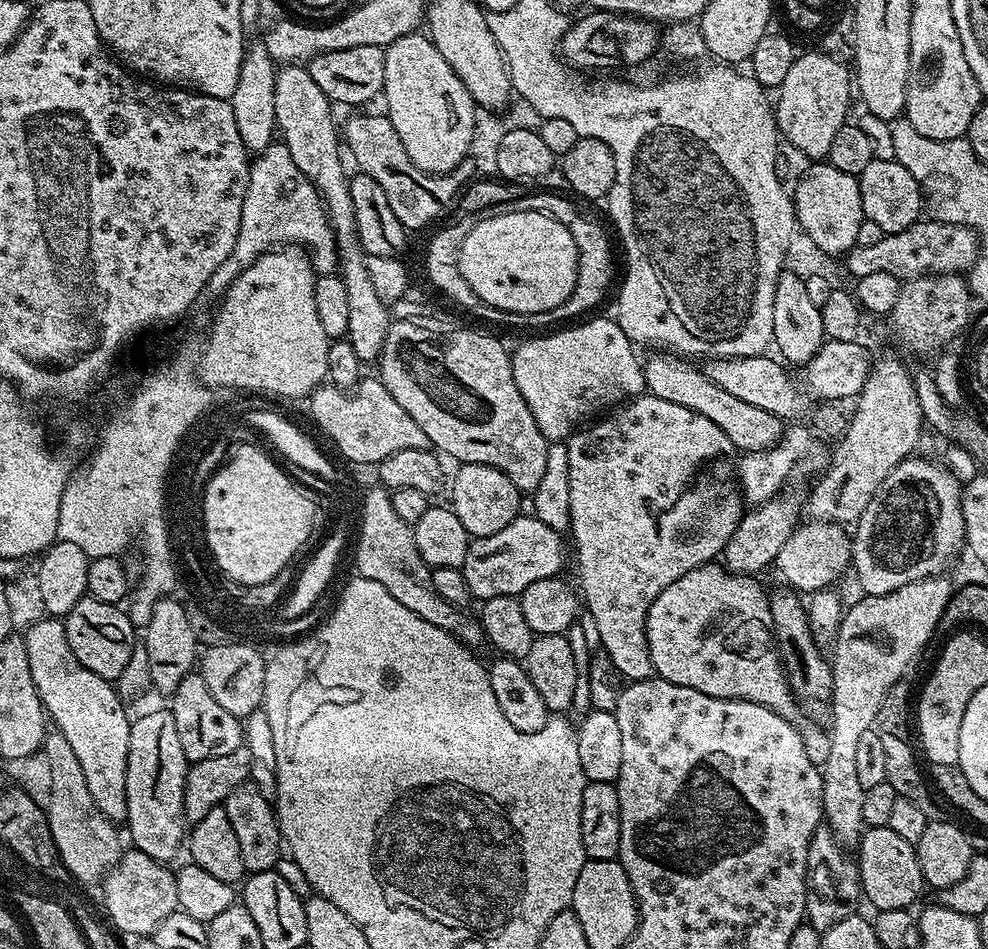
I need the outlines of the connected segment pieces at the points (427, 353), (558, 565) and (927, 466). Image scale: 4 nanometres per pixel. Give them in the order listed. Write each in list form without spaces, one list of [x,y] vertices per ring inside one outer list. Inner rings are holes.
[[[409,318],[389,323],[378,361],[378,378],[386,390],[394,394],[402,410],[422,426],[429,445],[437,453],[453,456],[460,464],[494,466],[502,470],[521,493],[533,493],[546,471],[550,441],[538,428],[538,422],[534,422],[534,414],[530,414],[530,406],[526,398],[522,398],[518,382],[514,382],[509,349],[504,349],[498,337],[475,332],[472,328],[443,328],[440,324],[428,323]]]
[[[521,514],[498,534],[477,536],[469,543],[463,566],[472,600],[483,602],[499,596],[519,597],[533,582],[559,577],[564,568],[564,540],[559,531],[533,514]]]
[[[909,458],[903,460],[898,466],[894,466],[894,470],[890,470],[890,474],[886,478],[886,482],[882,482],[882,486],[878,486],[878,494],[874,494],[874,498],[870,498],[870,506],[866,506],[866,510],[860,515],[859,520],[854,525],[854,535],[851,537],[852,542],[852,562],[851,567],[856,568],[856,580],[860,583],[860,592],[869,596],[884,595],[887,592],[898,590],[899,587],[906,586],[908,583],[914,583],[916,580],[926,579],[941,575],[945,571],[943,569],[959,554],[960,548],[965,547],[964,543],[964,506],[962,503],[962,484],[956,481],[956,476],[952,472],[947,472],[942,465],[936,464],[935,459]]]

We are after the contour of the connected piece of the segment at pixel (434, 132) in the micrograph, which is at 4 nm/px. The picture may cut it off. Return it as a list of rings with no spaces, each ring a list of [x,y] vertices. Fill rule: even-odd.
[[[413,34],[398,38],[384,48],[384,90],[382,101],[388,109],[388,121],[398,130],[398,138],[402,138],[402,146],[406,146],[406,154],[410,154],[410,162],[418,166],[418,170],[440,176],[444,172],[454,170],[458,162],[469,159],[472,148],[472,135],[476,132],[476,112],[478,105],[472,95],[462,86],[458,74],[438,54],[431,39],[424,34]]]

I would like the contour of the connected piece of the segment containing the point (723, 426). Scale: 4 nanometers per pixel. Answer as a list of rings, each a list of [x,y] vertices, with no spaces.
[[[660,356],[645,359],[643,366],[644,387],[651,395],[666,402],[674,402],[674,406],[686,406],[686,410],[694,410],[710,418],[710,422],[714,422],[714,426],[718,426],[718,430],[722,430],[722,434],[730,438],[733,449],[741,453],[765,452],[784,437],[786,424],[779,416],[770,414],[770,410],[758,410],[758,406],[750,406],[750,402],[734,398],[734,394],[722,390],[722,386],[714,386],[714,382],[710,382],[710,378],[702,370],[691,372],[690,369],[683,368],[672,360],[663,360]]]

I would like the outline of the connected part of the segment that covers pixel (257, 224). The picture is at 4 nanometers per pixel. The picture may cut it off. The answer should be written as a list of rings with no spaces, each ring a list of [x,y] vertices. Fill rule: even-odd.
[[[269,150],[257,155],[251,161],[248,169],[248,185],[246,186],[246,198],[242,202],[242,222],[238,226],[238,238],[234,242],[234,250],[218,270],[208,280],[207,291],[223,294],[228,291],[228,286],[234,282],[234,278],[242,270],[246,270],[252,263],[263,256],[265,252],[271,252],[281,246],[299,246],[305,249],[312,261],[313,269],[321,276],[331,276],[337,271],[338,257],[336,254],[336,237],[332,234],[332,227],[328,224],[328,211],[320,200],[316,188],[294,166],[288,153],[283,150]]]

